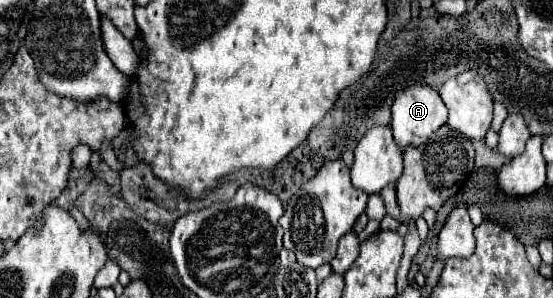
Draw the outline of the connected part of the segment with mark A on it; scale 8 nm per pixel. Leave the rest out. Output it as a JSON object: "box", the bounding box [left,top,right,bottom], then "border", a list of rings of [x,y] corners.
{"box":[392,86,446,150],"border":[[[410,86],[398,94],[398,98],[392,104],[392,134],[394,144],[404,150],[406,146],[422,146],[426,138],[430,138],[442,124],[446,124],[446,106],[442,104],[442,98],[438,90],[430,86]]]}

